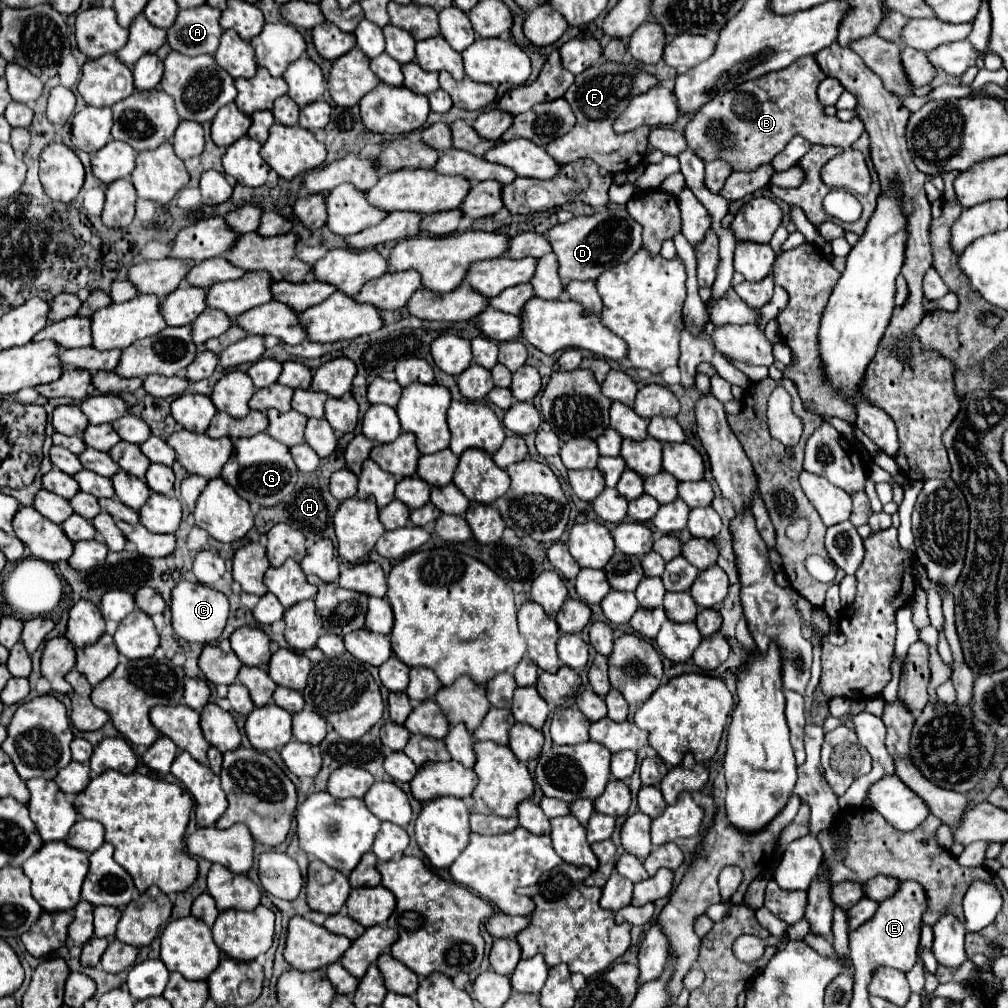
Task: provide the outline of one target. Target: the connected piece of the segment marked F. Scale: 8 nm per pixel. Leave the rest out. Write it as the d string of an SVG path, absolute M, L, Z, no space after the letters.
M603 59L601 63L589 67L587 71L583 71L575 77L575 83L565 93L565 99L571 105L571 109L577 117L577 123L567 135L555 139L555 143L547 145L545 149L561 165L577 161L577 159L593 159L599 167L607 169L613 175L637 167L645 159L647 135L651 129L649 127L637 127L633 131L619 135L613 131L613 121L625 111L625 105L633 97L637 97L637 95L641 95L641 93L645 93L657 85L659 85L659 79L655 75L643 71L641 65L635 61L617 63L617 61L605 61Z

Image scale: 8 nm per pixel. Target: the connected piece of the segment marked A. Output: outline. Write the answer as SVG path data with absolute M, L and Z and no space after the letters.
M209 5L179 11L175 25L167 31L171 49L189 57L201 53L213 55L223 33L219 27L219 15L221 11Z

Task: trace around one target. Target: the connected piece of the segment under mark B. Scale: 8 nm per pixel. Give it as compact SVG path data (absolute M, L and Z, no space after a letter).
M807 55L781 71L771 71L763 77L741 83L725 95L705 103L687 123L683 133L689 149L693 149L703 161L727 159L727 163L733 165L733 171L751 171L769 163L795 135L805 137L809 143L849 149L865 127L859 117L843 123L839 119L829 119L823 113L823 105L817 99L817 87L825 77L827 75L817 59Z

